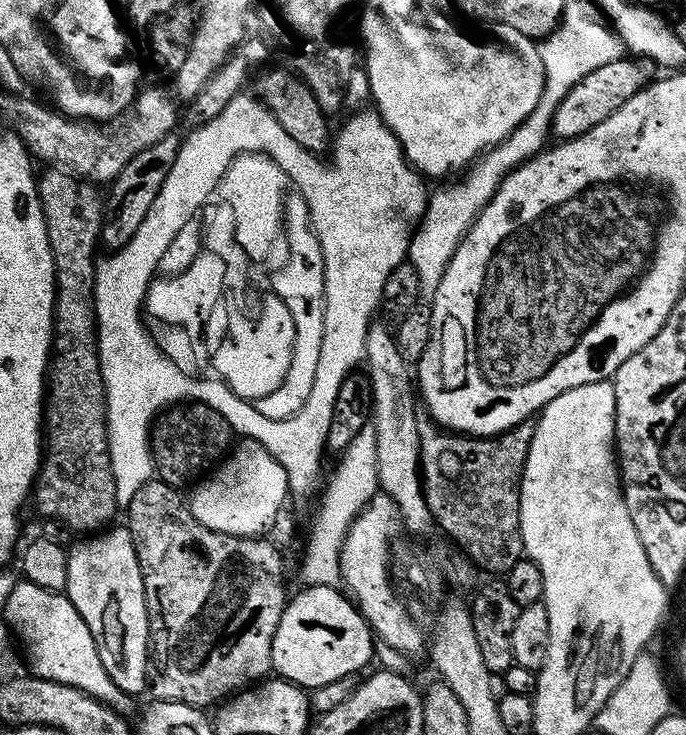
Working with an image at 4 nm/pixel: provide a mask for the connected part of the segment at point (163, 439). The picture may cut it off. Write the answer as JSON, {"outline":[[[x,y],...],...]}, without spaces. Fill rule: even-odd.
{"outline":[[[205,404],[173,406],[156,417],[150,433],[152,467],[163,484],[177,490],[195,485],[213,466],[219,465],[234,444],[230,422]]]}

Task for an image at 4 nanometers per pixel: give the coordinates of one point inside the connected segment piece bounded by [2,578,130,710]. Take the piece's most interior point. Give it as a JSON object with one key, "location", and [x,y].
{"location":[58,646]}

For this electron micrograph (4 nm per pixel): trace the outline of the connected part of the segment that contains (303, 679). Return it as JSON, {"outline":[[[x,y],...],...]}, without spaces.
{"outline":[[[310,584],[301,589],[285,603],[274,634],[275,675],[305,690],[315,690],[344,676],[355,677],[359,668],[372,664],[374,633],[359,607],[339,587],[330,584]]]}

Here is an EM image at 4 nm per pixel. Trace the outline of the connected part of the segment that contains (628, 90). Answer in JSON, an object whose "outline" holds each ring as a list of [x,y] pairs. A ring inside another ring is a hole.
{"outline":[[[623,58],[606,62],[604,66],[591,70],[561,99],[558,108],[554,110],[551,135],[561,141],[586,134],[591,128],[598,126],[598,122],[610,118],[610,114],[614,114],[618,106],[630,102],[634,94],[647,88],[654,76],[652,70],[653,65],[644,58]]]}

